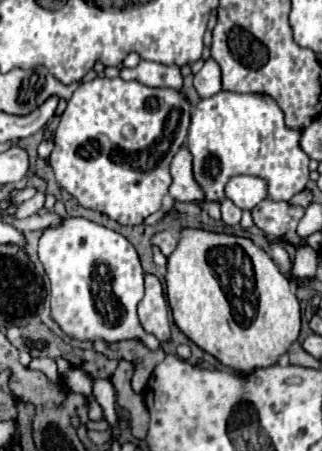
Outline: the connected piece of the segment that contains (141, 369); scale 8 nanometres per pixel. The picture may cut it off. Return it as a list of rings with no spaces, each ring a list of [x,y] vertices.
[[[94,340],[94,348],[108,358],[116,360],[128,360],[134,364],[134,376],[132,376],[132,388],[134,392],[142,392],[148,376],[152,374],[152,368],[164,360],[162,350],[148,350],[142,340],[124,340],[116,344],[106,344],[100,340]]]

